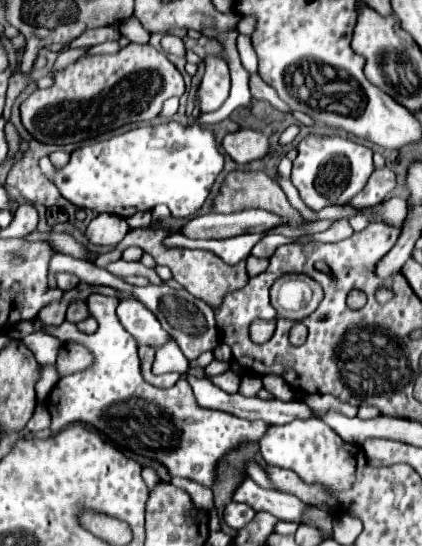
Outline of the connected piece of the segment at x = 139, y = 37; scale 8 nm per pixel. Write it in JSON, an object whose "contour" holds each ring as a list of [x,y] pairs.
{"contour":[[[130,17],[126,23],[122,23],[122,27],[120,27],[120,33],[130,41],[130,43],[148,43],[148,39],[150,39],[150,35],[148,35],[148,31],[140,25],[140,21],[136,21],[136,17]]]}

